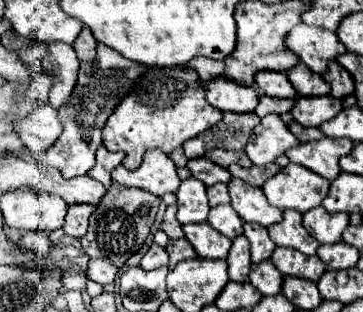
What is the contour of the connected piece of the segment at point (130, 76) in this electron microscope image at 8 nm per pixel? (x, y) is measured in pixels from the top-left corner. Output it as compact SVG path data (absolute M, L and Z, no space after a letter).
M98 42L96 60L80 62L74 94L58 110L64 132L60 134L58 142L54 142L54 146L44 154L46 164L56 166L64 178L84 176L94 166L94 154L96 148L102 144L102 128L106 120L118 108L118 104L128 96L128 92L134 88L138 78L146 74L146 70L150 68L140 66L138 62L132 62L122 54L114 52L112 48Z

